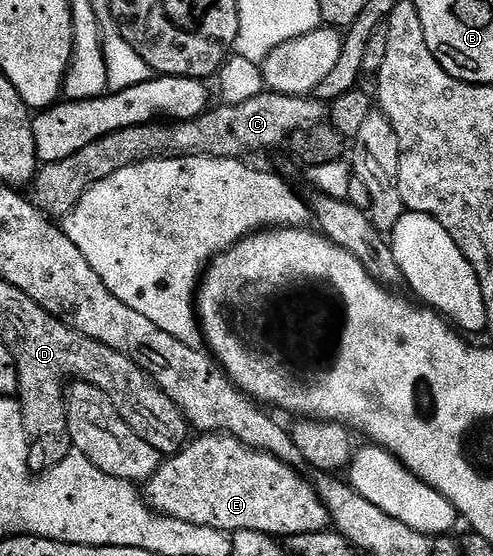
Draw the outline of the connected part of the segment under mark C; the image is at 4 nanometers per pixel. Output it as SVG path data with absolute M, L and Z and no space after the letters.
M264 91L253 99L245 99L236 105L220 104L220 109L208 108L206 112L197 118L188 121L168 120L166 123L152 123L129 127L125 130L117 130L107 134L103 138L97 138L71 157L53 163L44 164L33 179L32 202L39 211L53 219L61 219L70 214L81 199L82 195L95 183L101 182L120 169L147 160L173 160L178 157L225 157L246 158L246 153L255 153L258 149L271 149L274 145L290 142L291 137L302 129L312 129L315 125L324 124L329 109L324 102L319 101L313 95L294 97L284 93L272 93Z

